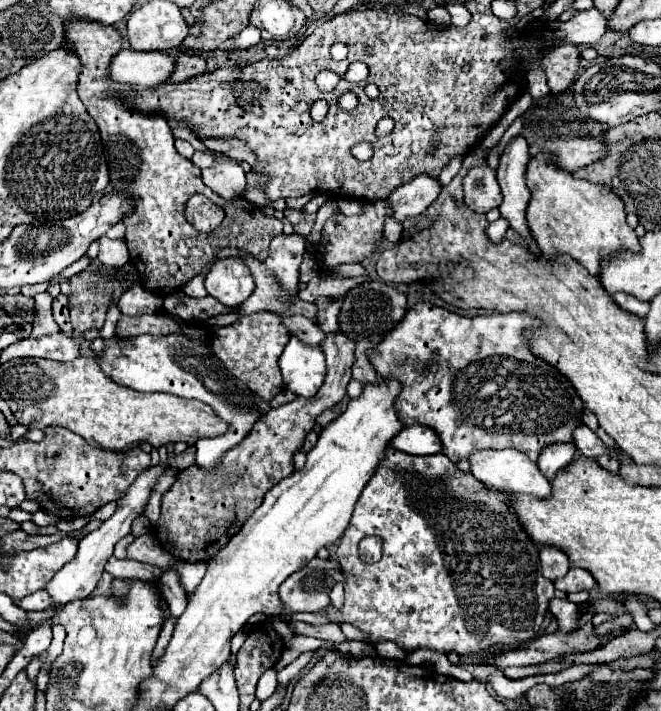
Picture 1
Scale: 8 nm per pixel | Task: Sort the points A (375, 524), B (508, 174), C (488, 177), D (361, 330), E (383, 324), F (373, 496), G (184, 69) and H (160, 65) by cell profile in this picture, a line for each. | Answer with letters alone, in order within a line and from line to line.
A F
B
C
D E
G
H

